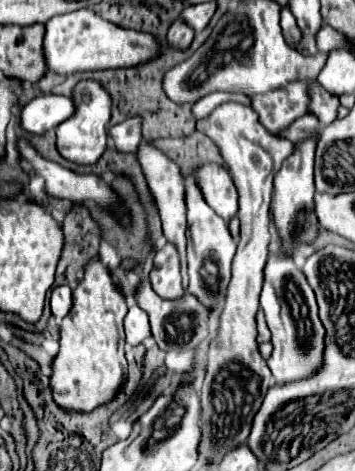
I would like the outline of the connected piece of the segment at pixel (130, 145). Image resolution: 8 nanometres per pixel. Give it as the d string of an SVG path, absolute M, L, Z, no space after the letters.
M130 118L126 122L120 122L116 126L108 128L108 136L112 138L112 148L116 152L122 154L130 154L136 152L140 140L142 140L142 132L140 132L140 118Z

